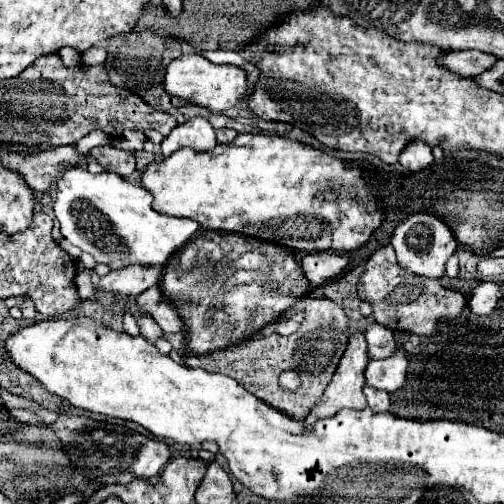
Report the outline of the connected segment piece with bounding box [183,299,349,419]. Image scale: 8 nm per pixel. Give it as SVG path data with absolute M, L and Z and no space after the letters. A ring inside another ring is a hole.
M315 299L303 311L305 319L301 327L289 337L259 337L245 339L237 345L213 351L209 355L185 355L187 367L201 367L211 373L223 373L233 377L239 385L251 391L257 399L275 407L277 411L287 411L293 419L305 419L311 407L321 399L323 389L331 381L341 355L349 341L349 317L343 307L329 299ZM285 369L295 369L301 375L299 391L283 391L279 387L279 373Z

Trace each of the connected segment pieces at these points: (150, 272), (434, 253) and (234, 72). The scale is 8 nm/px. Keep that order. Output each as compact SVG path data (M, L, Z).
M123 267L101 277L101 291L117 295L139 295L161 279L163 267Z
M411 213L407 215L393 231L391 237L391 245L397 253L397 261L403 269L415 273L415 275L423 275L423 277L431 277L431 279L439 279L445 273L445 261L455 253L457 249L457 241L453 237L453 233L449 231L449 227L439 221L435 215L429 213Z
M181 55L167 65L167 79L163 87L169 95L191 103L195 107L209 109L211 113L223 113L231 109L247 93L247 75L235 65L213 65L201 55Z

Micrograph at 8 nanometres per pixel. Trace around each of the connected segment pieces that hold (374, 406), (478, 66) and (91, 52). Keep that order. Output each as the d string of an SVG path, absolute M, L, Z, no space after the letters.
M365 387L363 389L365 397L367 397L367 403L371 407L371 411L379 413L379 411L387 411L389 409L389 393L387 391L379 391L379 389L373 389L373 387Z
M451 51L443 57L443 65L461 77L475 77L493 67L495 61L495 55L483 51Z
M93 47L93 49L87 49L85 53L81 53L81 61L85 65L101 65L105 59L107 59L107 55L105 55L103 47Z

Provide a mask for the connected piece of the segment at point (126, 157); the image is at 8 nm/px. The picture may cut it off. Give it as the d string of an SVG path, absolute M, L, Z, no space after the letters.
M101 145L91 151L91 155L105 167L109 173L117 173L121 177L129 177L135 171L135 157L129 151L115 149L111 145Z

